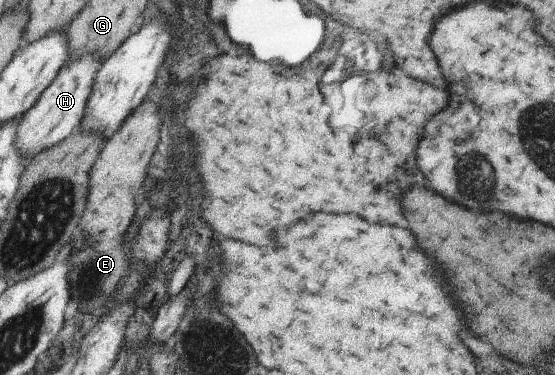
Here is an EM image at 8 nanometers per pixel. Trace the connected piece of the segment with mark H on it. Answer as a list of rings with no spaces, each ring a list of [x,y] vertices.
[[[90,52],[65,66],[59,72],[55,82],[44,91],[43,98],[26,115],[22,116],[17,126],[17,145],[28,161],[64,143],[76,128],[80,128],[102,62],[104,60],[100,61],[93,55],[93,52]]]

